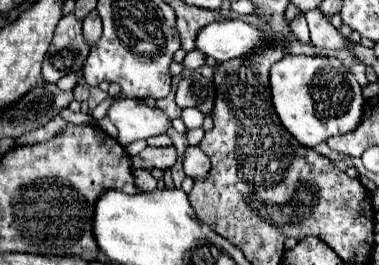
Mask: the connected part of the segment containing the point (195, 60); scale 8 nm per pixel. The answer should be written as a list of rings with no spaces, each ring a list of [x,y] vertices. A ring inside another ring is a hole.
[[[191,50],[191,52],[185,56],[185,60],[183,60],[183,66],[185,66],[185,68],[191,68],[191,70],[195,70],[195,68],[203,66],[203,60],[205,60],[205,54],[203,54],[203,52]]]

